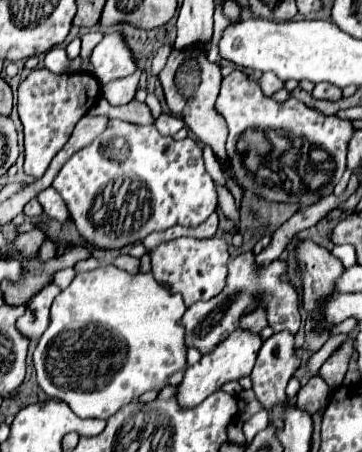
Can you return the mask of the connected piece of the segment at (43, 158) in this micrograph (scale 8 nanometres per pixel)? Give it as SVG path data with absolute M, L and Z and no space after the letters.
M33 69L31 75L21 81L17 91L17 109L25 129L25 173L33 179L41 179L51 159L69 141L77 121L101 99L101 87L89 73L55 75L47 69Z

